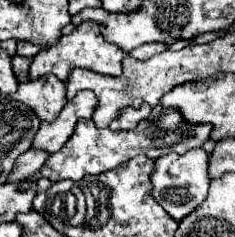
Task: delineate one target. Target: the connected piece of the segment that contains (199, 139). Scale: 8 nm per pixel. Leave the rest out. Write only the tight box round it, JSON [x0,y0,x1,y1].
[40,108,212,182]

